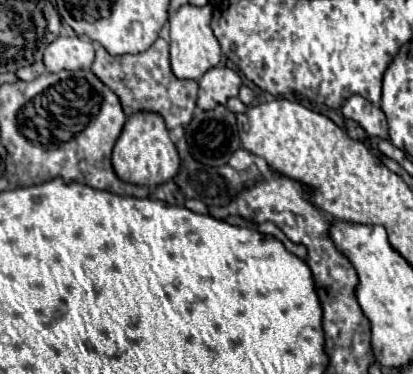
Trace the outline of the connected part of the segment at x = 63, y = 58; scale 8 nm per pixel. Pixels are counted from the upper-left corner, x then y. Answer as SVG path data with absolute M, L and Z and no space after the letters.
M57 37L53 43L47 45L43 55L43 63L51 73L63 69L67 71L89 69L93 59L95 59L93 43L79 37Z

